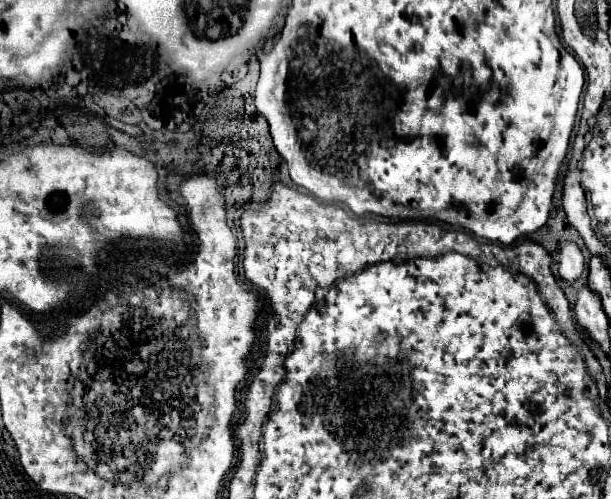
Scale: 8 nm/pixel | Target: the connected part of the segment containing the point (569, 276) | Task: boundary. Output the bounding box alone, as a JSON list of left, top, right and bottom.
[559,241,585,283]

